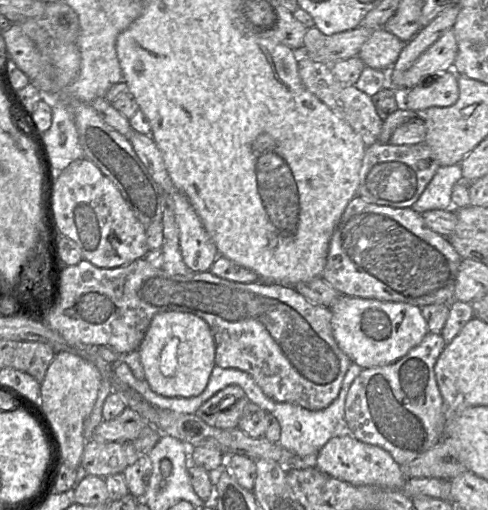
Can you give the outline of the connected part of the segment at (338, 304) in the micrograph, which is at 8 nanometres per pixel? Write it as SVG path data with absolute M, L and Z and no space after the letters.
M340 295L330 310L333 336L339 348L362 369L396 362L429 333L421 307L416 305Z

